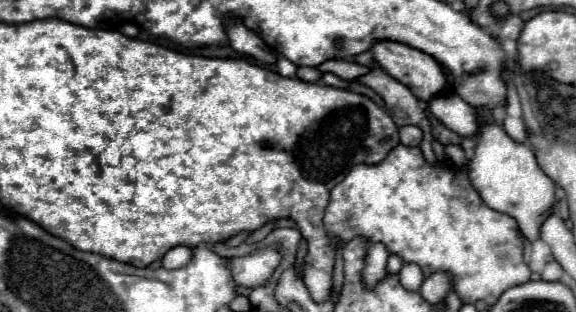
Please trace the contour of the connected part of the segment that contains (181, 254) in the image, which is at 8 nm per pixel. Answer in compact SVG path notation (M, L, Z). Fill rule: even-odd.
M177 246L177 248L169 250L169 252L163 256L161 266L167 268L167 270L171 270L171 268L181 268L181 266L185 266L189 260L191 260L191 250L185 248L185 246Z

